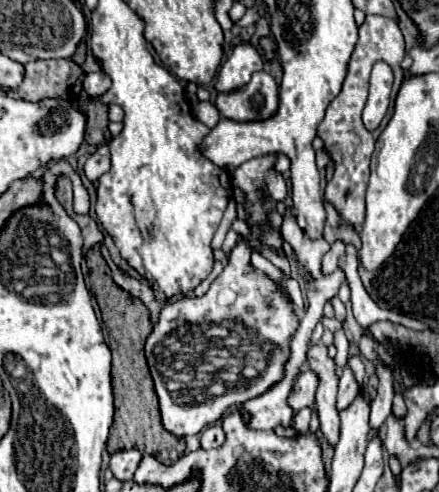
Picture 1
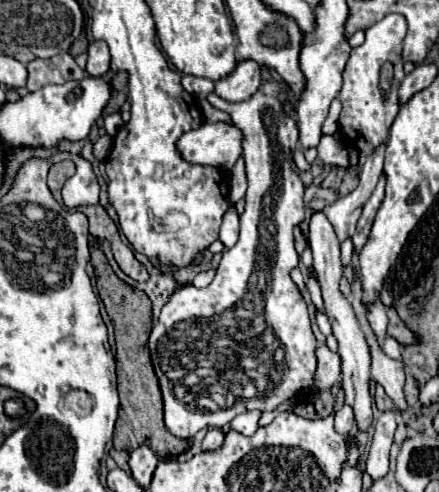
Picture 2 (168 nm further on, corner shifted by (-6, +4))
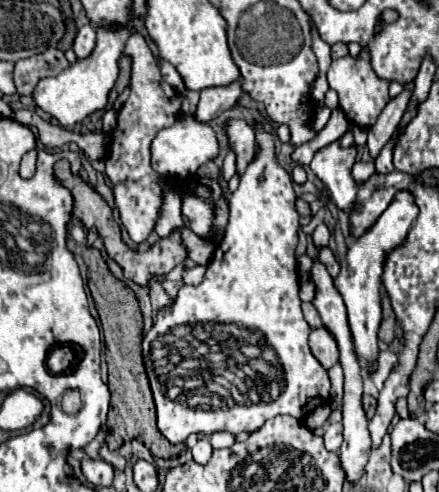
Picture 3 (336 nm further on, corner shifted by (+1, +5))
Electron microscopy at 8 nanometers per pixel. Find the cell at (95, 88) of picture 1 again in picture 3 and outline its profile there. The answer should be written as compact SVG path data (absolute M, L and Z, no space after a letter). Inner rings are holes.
M86 24L82 28L78 28L76 32L76 38L74 38L74 52L78 58L84 58L92 52L96 44L96 30L92 24Z

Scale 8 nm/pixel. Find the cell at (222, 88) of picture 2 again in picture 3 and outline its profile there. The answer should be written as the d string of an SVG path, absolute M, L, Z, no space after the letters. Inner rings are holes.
M238 82L222 88L206 88L200 92L200 102L196 106L194 118L198 122L210 122L212 118L220 116L224 110L232 108L242 94L242 88Z

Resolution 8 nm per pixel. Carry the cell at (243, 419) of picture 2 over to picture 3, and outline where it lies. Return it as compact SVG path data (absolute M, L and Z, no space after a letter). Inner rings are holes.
M216 432L210 436L210 444L212 448L230 448L234 444L234 436L228 434L228 432Z

